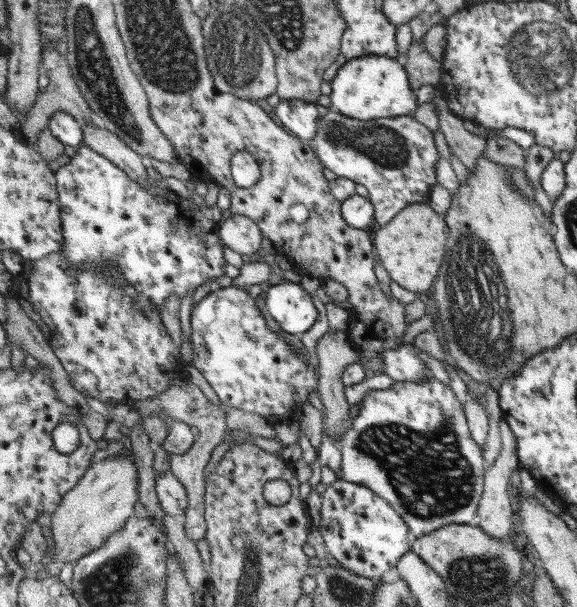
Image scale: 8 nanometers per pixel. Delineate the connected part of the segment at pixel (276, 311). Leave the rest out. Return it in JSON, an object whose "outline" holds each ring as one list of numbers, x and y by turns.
{"outline":[[298,282,274,284,267,293,268,311,283,331,306,333,318,321,318,309,310,293]]}

